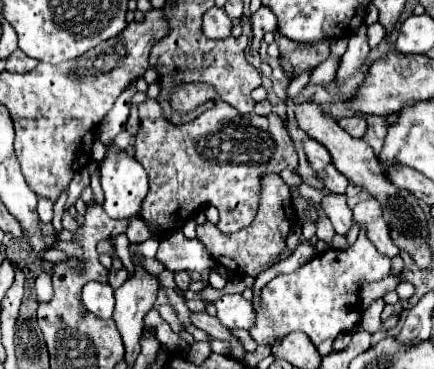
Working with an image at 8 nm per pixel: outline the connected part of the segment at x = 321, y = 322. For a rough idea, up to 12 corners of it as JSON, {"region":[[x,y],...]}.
{"region":[[363,230],[259,294],[257,344],[315,346],[361,322],[359,290],[391,274]]}

